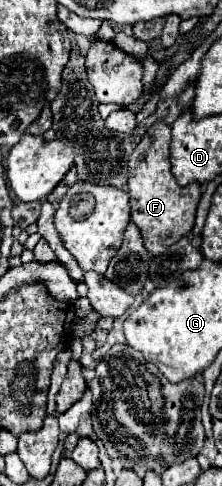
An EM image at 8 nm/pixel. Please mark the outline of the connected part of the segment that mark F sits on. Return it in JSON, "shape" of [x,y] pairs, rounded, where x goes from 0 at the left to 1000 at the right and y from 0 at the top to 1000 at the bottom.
{"shape":[[[703,249],[640,278],[577,331],[577,397],[595,422],[595,455],[622,463],[649,504],[676,525],[730,521],[784,496],[829,488],[874,467],[883,422],[910,401],[901,377],[856,377],[838,385],[802,381],[766,352],[766,257]]]}

